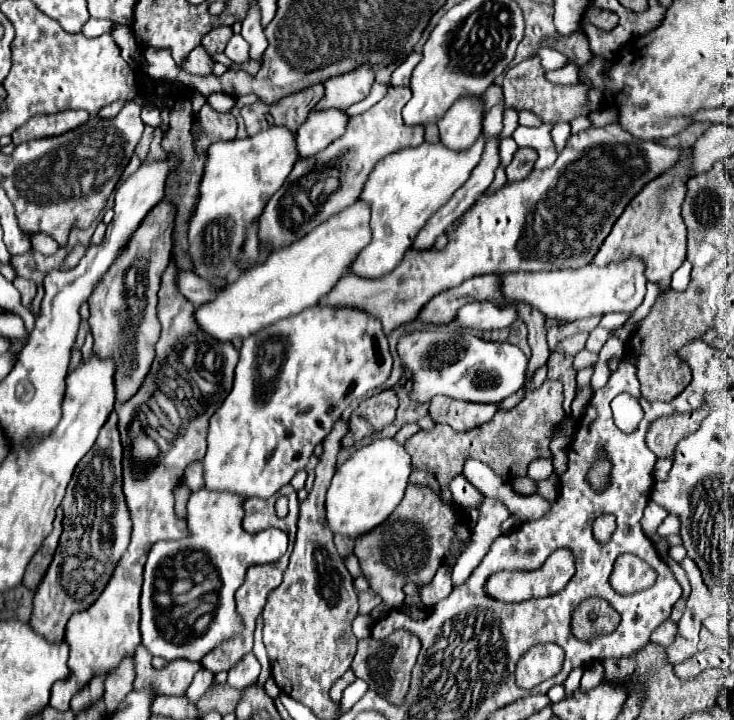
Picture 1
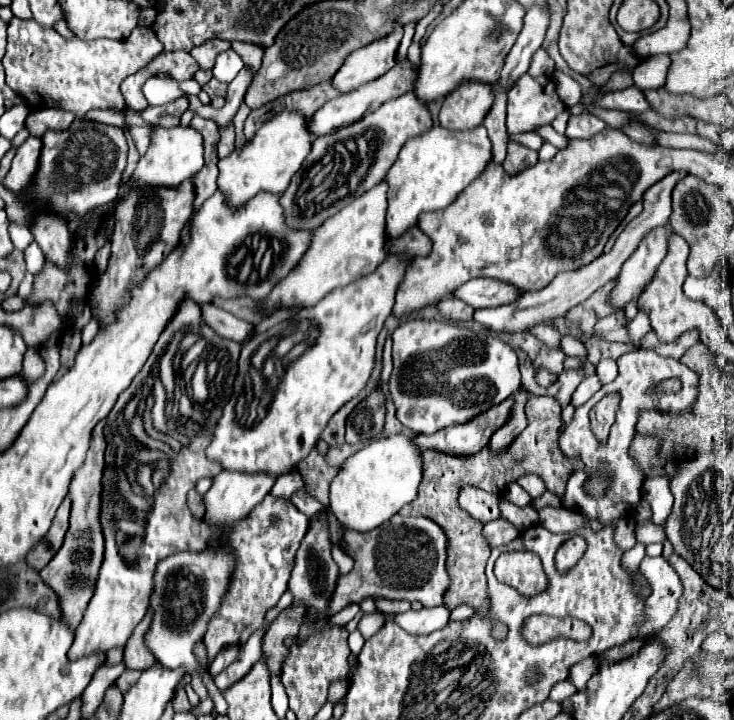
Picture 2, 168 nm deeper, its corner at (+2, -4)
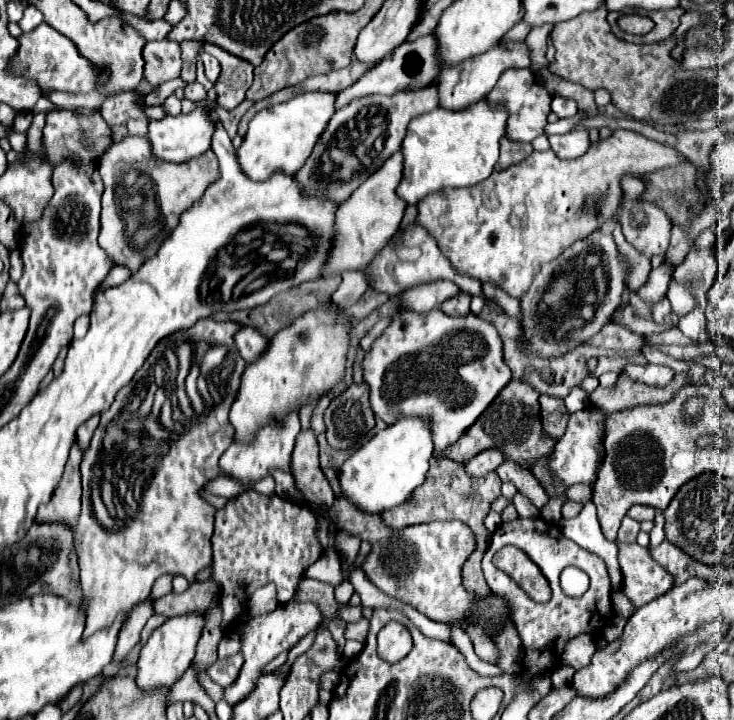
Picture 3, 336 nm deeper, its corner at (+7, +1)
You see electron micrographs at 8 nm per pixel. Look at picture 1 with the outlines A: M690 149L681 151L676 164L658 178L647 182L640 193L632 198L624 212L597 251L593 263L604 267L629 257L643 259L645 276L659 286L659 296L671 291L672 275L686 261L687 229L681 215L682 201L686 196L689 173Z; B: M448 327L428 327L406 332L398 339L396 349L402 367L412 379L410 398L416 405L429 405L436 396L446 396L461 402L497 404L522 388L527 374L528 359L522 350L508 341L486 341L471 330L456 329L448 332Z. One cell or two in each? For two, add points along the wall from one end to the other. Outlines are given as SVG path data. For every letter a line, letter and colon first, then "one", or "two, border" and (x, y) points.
A: one
B: one

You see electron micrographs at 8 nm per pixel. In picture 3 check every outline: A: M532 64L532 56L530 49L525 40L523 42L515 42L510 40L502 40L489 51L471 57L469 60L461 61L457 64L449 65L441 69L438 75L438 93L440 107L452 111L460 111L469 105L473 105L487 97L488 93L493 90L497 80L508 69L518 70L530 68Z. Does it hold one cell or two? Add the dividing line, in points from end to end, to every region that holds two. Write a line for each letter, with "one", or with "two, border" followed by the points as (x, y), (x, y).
A: one

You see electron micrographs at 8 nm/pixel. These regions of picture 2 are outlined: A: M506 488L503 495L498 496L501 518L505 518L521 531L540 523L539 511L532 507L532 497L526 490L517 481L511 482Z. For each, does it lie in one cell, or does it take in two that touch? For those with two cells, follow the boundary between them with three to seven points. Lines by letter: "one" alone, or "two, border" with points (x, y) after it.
A: two, border (503, 494), (517, 505), (530, 504)

